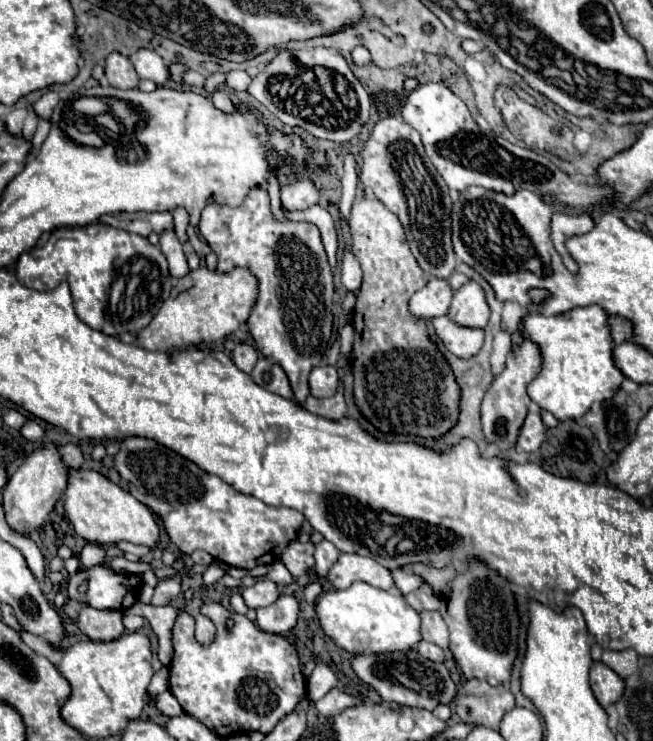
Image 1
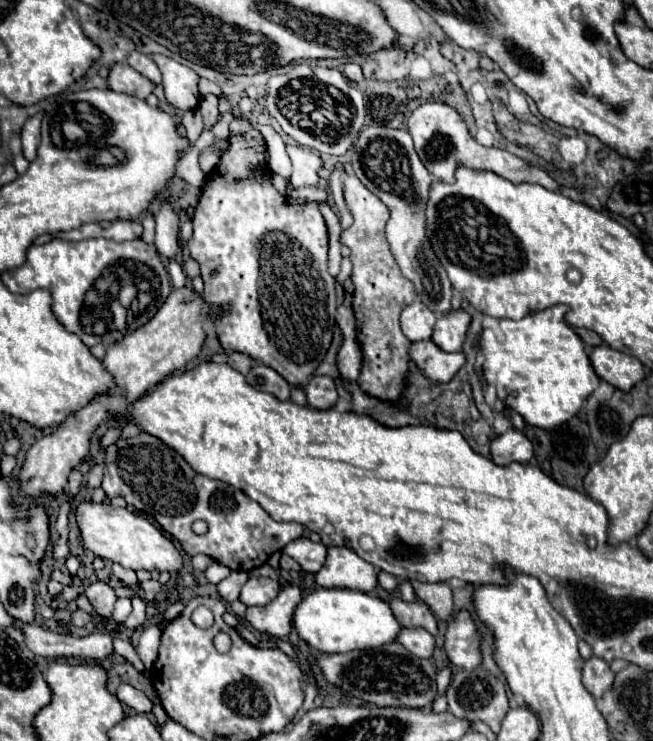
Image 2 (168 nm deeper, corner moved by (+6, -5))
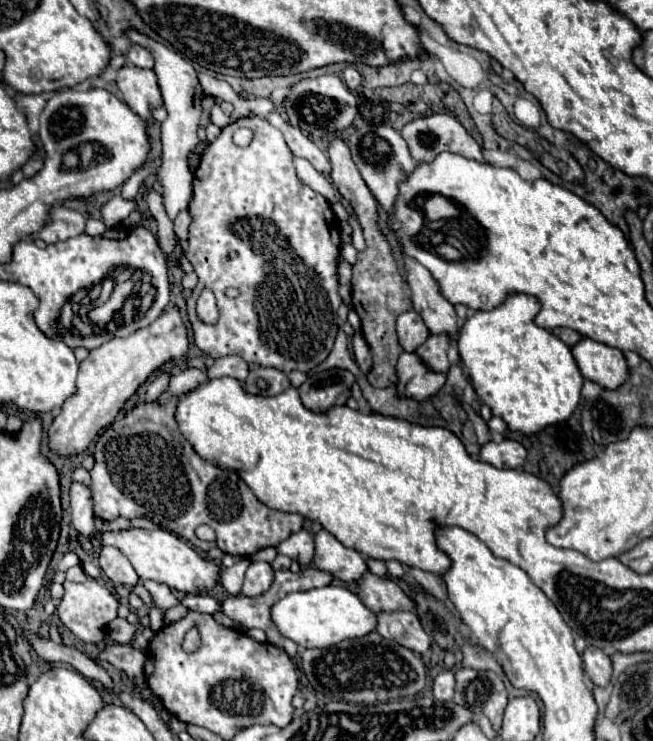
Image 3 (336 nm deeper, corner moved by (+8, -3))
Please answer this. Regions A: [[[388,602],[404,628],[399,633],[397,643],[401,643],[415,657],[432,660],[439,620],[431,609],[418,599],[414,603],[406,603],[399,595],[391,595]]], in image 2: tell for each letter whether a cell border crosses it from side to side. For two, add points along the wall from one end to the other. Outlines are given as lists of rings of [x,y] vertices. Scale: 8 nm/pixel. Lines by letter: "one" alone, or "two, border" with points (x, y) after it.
A: two, border (404, 628), (422, 628), (435, 638)

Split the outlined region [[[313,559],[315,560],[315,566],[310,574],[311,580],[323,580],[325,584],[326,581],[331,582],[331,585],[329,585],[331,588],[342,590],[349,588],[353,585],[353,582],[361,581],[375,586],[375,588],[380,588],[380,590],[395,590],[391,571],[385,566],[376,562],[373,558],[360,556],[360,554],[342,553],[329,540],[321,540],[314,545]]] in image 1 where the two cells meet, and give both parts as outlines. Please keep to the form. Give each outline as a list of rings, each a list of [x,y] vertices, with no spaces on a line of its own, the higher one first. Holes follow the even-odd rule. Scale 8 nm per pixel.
[[[321,540],[321,542],[314,545],[313,559],[315,560],[315,566],[312,572],[322,578],[329,572],[331,566],[337,562],[341,554],[342,552],[329,540]]]
[[[342,553],[337,562],[331,566],[331,569],[322,578],[314,572],[310,574],[311,580],[331,582],[331,588],[342,590],[349,588],[353,582],[366,582],[380,590],[395,590],[391,571],[385,566],[379,564],[360,554]]]

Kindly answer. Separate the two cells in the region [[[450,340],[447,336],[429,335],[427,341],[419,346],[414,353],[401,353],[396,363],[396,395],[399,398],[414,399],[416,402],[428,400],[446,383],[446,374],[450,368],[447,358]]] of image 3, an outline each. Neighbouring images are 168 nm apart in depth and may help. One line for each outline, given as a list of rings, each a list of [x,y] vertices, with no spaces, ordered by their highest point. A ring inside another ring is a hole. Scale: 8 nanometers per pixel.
[[[429,335],[427,341],[416,349],[415,354],[434,373],[447,374],[450,361],[447,358],[450,340],[447,336]]]
[[[401,353],[396,363],[396,395],[399,398],[414,399],[416,402],[428,400],[446,383],[446,374],[434,373],[414,353]]]

